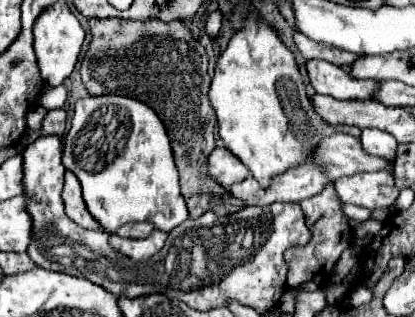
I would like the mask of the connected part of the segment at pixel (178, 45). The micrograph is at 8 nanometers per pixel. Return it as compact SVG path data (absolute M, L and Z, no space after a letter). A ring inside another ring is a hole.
M106 18L106 20L88 20L92 40L88 44L88 50L80 64L80 76L90 96L102 96L102 94L120 94L136 98L144 104L148 104L164 122L174 162L180 172L180 188L182 196L186 200L190 218L198 218L198 214L214 212L214 214L234 214L246 204L236 198L230 190L220 186L210 174L208 174L208 156L216 146L216 114L208 102L208 86L210 76L206 72L208 68L208 54L204 46L192 36L192 30L184 22L162 22L162 20L118 20L118 18Z

